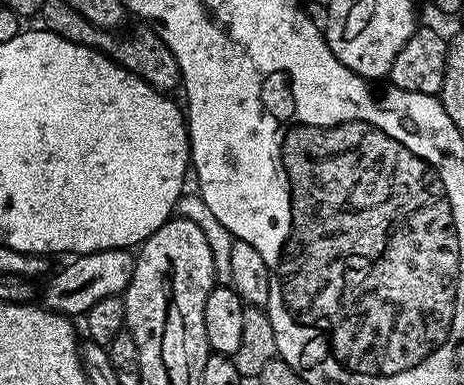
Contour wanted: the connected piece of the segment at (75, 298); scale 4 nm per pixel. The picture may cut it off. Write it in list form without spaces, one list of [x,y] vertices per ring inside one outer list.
[[[127,249],[114,251],[94,251],[88,255],[77,255],[70,260],[68,267],[63,267],[47,283],[47,292],[41,295],[42,306],[49,311],[58,311],[68,317],[82,317],[101,297],[122,295],[126,291],[131,274],[135,268],[132,252]]]

